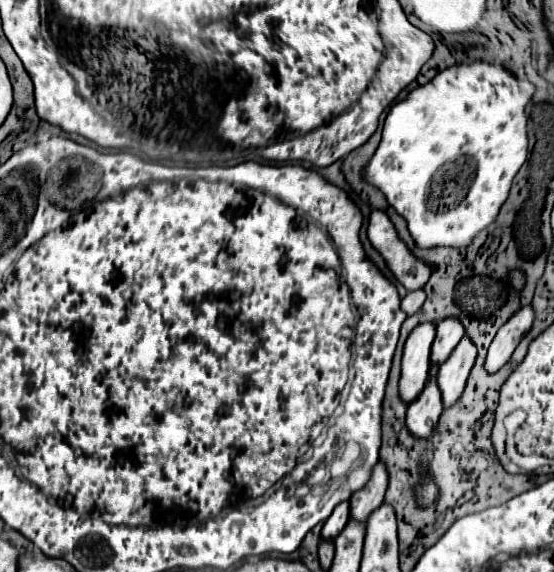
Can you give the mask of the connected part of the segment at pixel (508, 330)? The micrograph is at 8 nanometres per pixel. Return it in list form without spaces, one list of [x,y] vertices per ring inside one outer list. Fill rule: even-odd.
[[[532,305],[518,309],[496,333],[488,355],[486,355],[486,371],[494,373],[498,371],[508,359],[512,357],[512,351],[518,347],[522,337],[528,333],[528,329],[534,323],[534,309]]]

